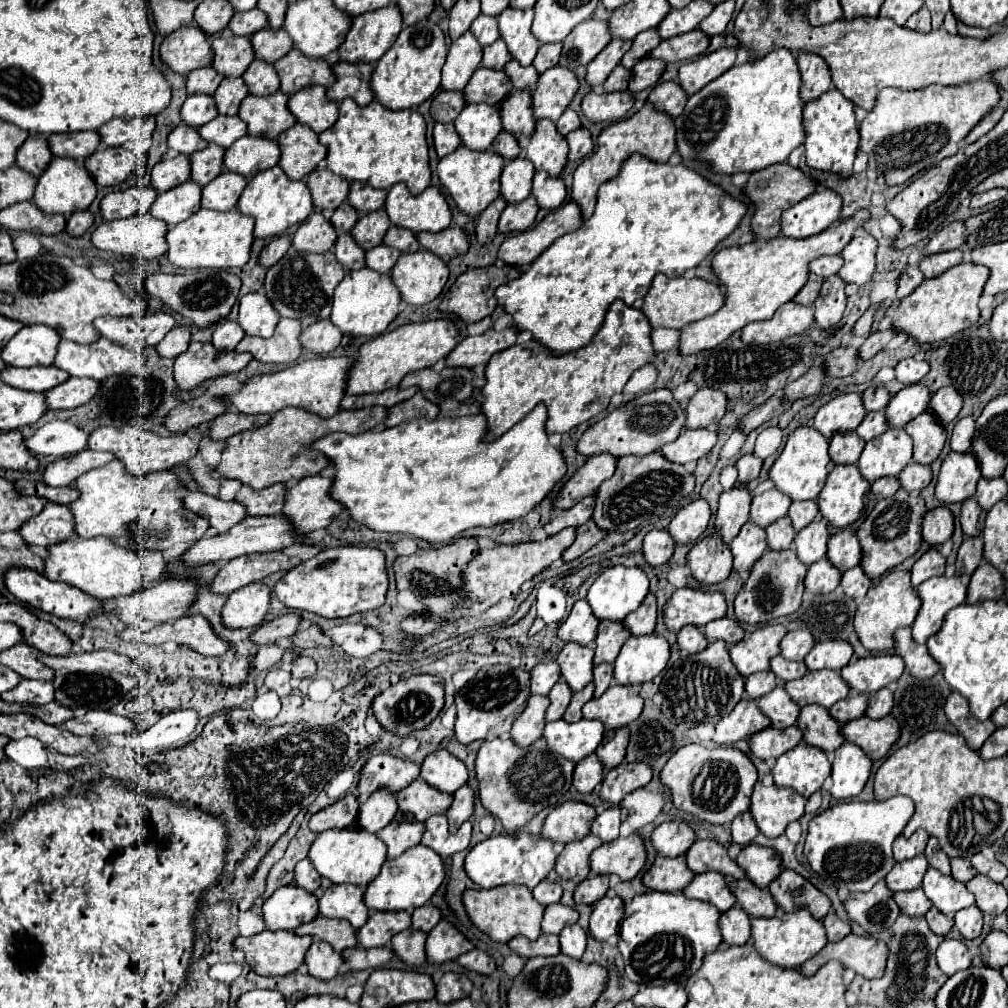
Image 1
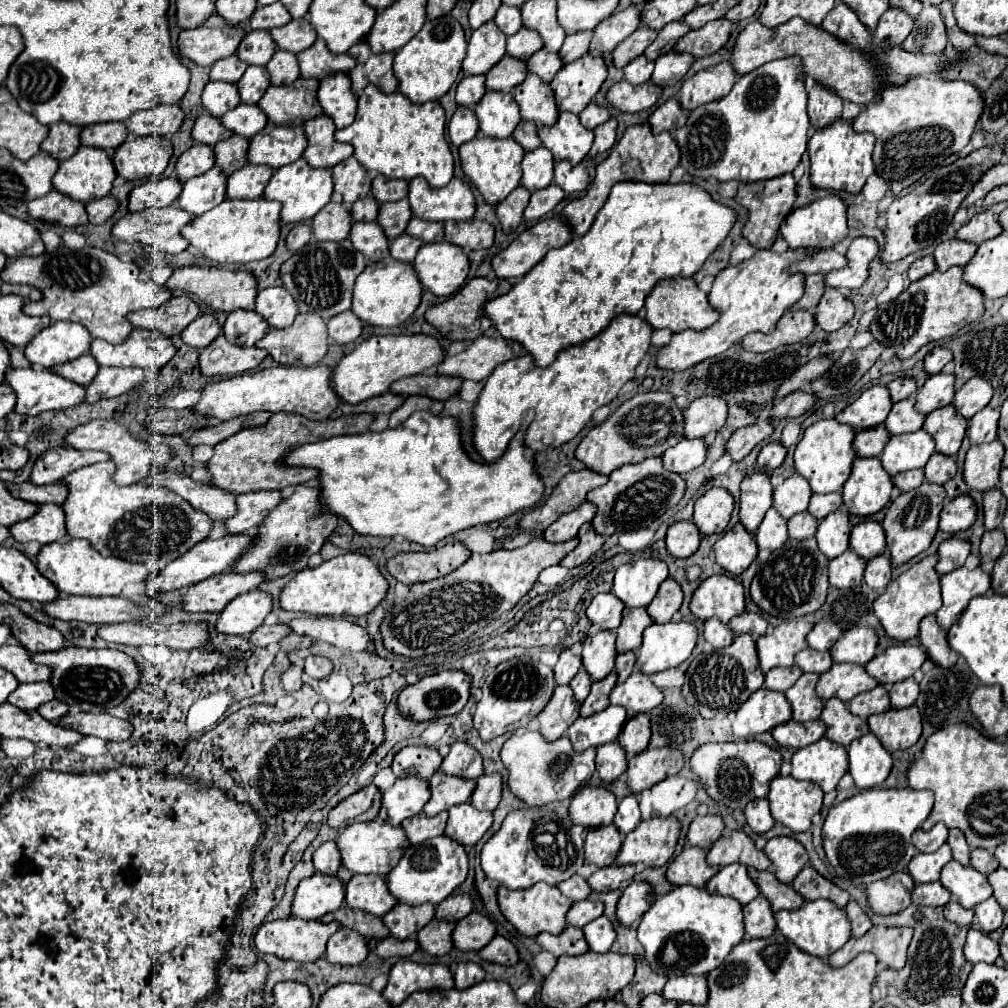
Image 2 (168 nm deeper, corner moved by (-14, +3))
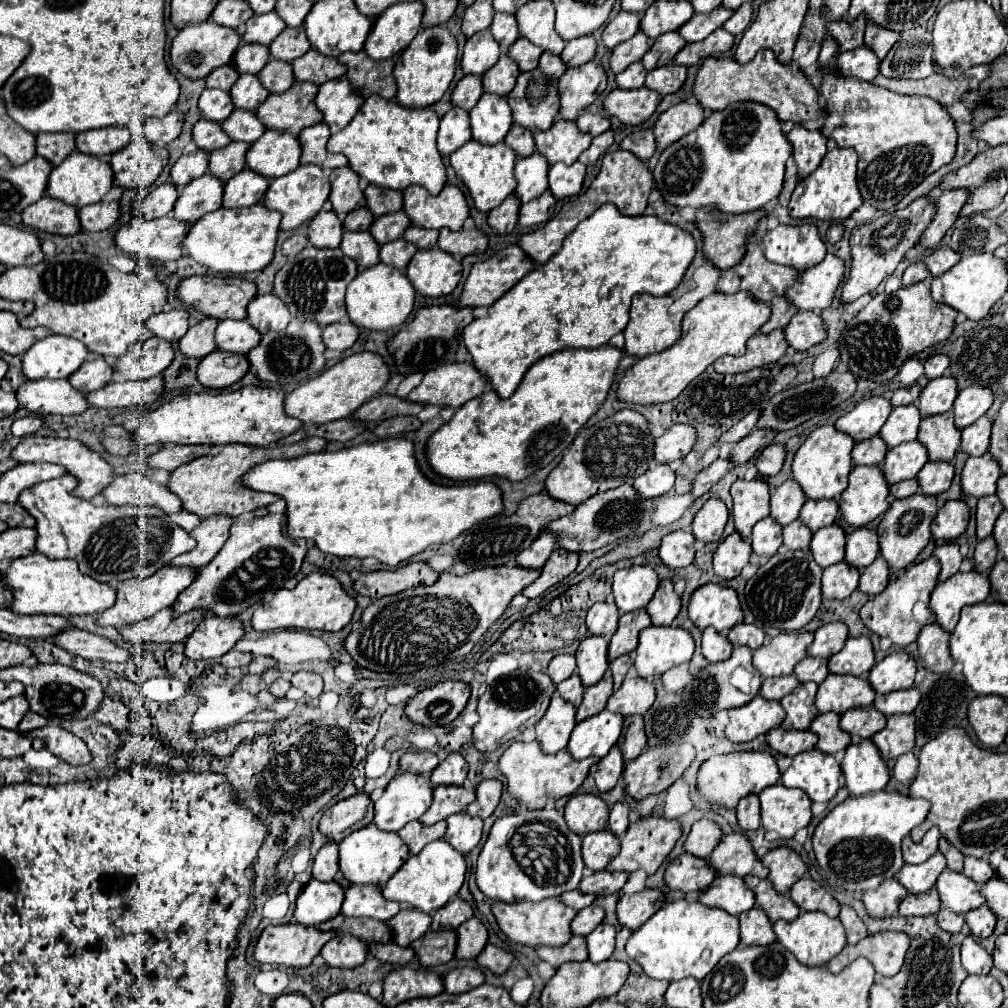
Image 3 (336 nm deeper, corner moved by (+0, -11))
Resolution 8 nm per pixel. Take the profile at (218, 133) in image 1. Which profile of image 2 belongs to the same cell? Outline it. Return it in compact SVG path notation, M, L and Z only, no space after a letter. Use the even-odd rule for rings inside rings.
M238 104L232 112L226 112L222 116L222 124L244 138L252 138L254 134L258 134L266 126L266 122L266 114L254 104Z

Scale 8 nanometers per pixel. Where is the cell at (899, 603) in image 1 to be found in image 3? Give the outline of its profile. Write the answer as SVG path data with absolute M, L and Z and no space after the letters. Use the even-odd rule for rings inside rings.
M934 556L906 568L900 576L896 576L886 586L884 592L880 592L878 596L874 596L870 602L866 602L862 606L860 618L862 618L864 626L878 636L890 638L894 646L906 648L910 642L916 640L922 626L934 622L934 614L928 610L928 598L930 598L932 588L936 586L938 572L940 572L940 564ZM930 616L932 616L932 620L930 620Z

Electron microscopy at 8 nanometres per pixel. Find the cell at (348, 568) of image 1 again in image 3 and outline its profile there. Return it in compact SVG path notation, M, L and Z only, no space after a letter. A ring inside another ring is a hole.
M310 572L292 590L278 590L272 600L264 602L252 616L252 626L258 632L278 628L304 628L304 630L326 630L340 632L356 610L356 600L342 588L342 584L326 572Z

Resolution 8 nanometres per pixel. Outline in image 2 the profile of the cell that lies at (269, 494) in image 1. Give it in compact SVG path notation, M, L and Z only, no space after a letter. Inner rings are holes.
M246 492L236 496L236 514L222 524L226 526L228 534L254 534L256 526L266 518L266 514L282 500L280 492Z

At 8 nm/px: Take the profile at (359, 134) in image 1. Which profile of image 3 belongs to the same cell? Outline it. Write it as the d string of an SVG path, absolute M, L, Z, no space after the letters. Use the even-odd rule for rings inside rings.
M368 96L354 120L344 130L330 136L326 148L344 154L350 168L368 184L394 190L418 184L432 196L438 196L446 182L446 168L436 150L436 132L438 116L434 110L406 110L396 102L382 100L380 96Z

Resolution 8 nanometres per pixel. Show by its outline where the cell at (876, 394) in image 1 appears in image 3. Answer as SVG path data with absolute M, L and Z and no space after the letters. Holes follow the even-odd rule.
M912 384L912 386L906 386L906 388L898 388L898 390L894 390L894 394L890 398L890 404L892 406L904 406L904 404L916 402L916 398L920 396L920 390L922 390L920 384Z

